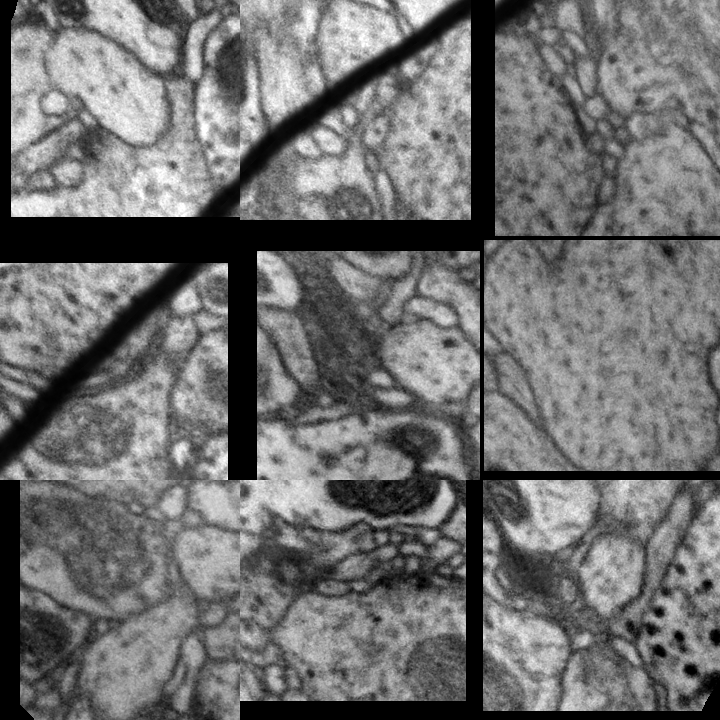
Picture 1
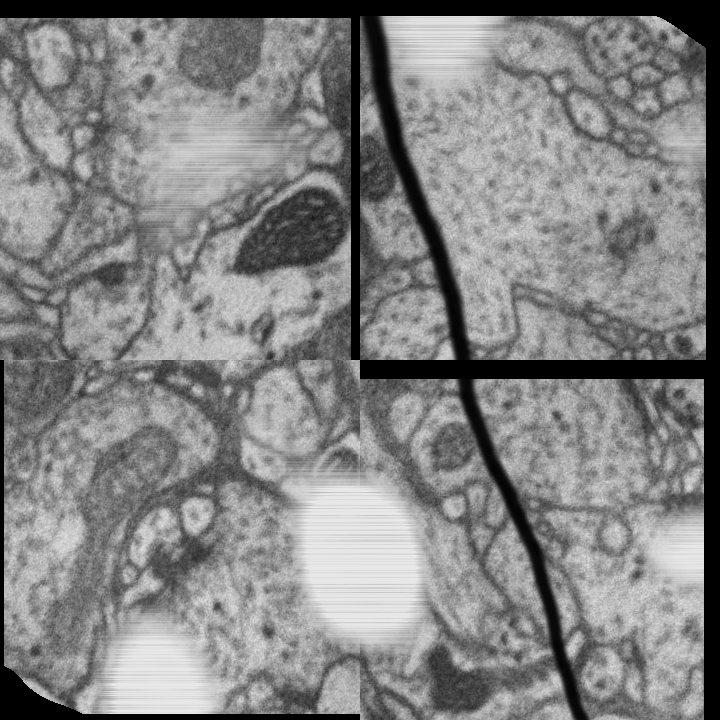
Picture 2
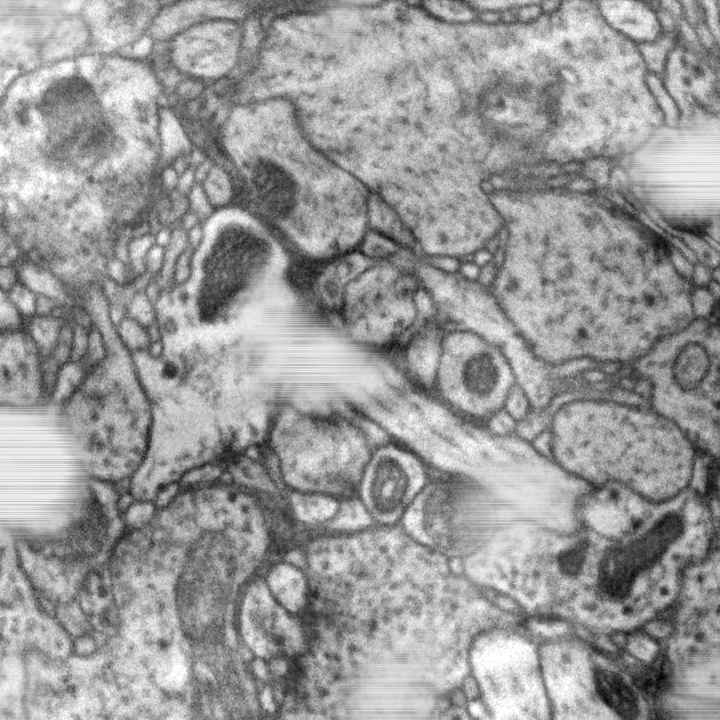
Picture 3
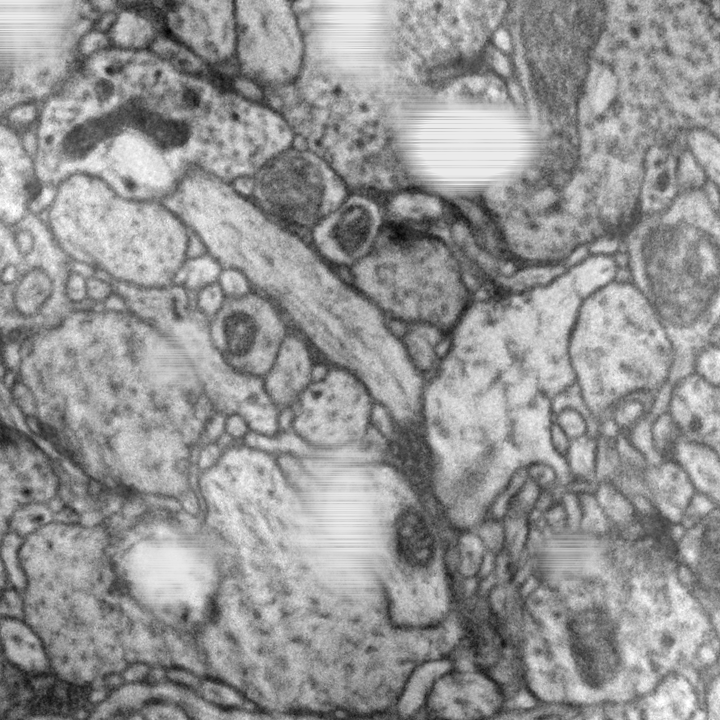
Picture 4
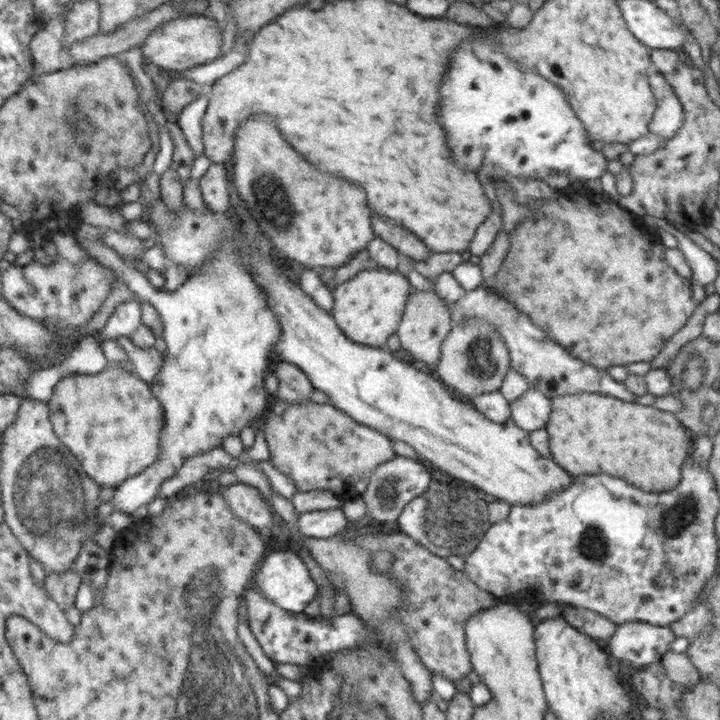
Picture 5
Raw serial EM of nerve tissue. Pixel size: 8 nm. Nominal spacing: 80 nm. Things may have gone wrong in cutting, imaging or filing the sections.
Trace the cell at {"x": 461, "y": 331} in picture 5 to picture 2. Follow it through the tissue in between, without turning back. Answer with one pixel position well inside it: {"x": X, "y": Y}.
{"x": 448, "y": 448}

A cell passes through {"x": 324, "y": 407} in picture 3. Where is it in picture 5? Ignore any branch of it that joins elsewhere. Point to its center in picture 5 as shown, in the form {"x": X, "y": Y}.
{"x": 291, "y": 387}

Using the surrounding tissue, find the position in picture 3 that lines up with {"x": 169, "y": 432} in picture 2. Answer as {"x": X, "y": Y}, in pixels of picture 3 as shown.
{"x": 220, "y": 525}

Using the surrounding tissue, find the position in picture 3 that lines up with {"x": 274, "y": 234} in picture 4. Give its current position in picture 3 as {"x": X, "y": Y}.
{"x": 465, "y": 469}

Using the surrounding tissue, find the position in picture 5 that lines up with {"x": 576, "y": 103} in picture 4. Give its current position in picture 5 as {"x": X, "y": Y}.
{"x": 191, "y": 651}

